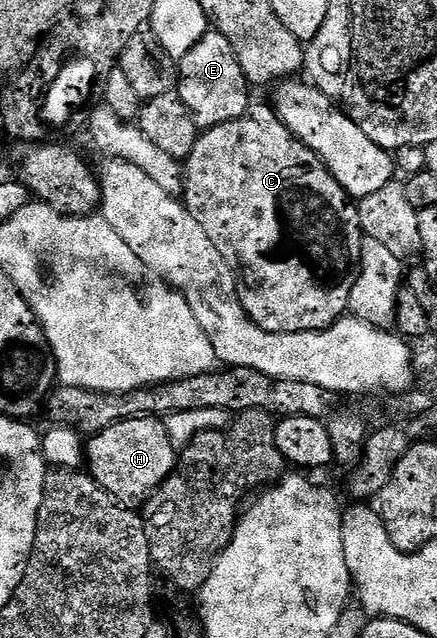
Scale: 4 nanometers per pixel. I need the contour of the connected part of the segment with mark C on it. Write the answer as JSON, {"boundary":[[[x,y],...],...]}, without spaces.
{"boundary":[[[251,104],[240,119],[232,119],[228,123],[220,123],[216,127],[205,130],[199,136],[196,147],[192,147],[192,155],[184,162],[184,204],[186,210],[204,227],[208,239],[216,243],[216,251],[224,255],[224,259],[234,270],[240,285],[240,300],[244,311],[265,331],[265,333],[321,333],[329,325],[334,325],[341,317],[347,316],[350,307],[352,287],[358,278],[360,263],[360,247],[364,236],[358,218],[358,206],[336,183],[336,179],[328,171],[328,167],[281,121],[269,104]]]}

